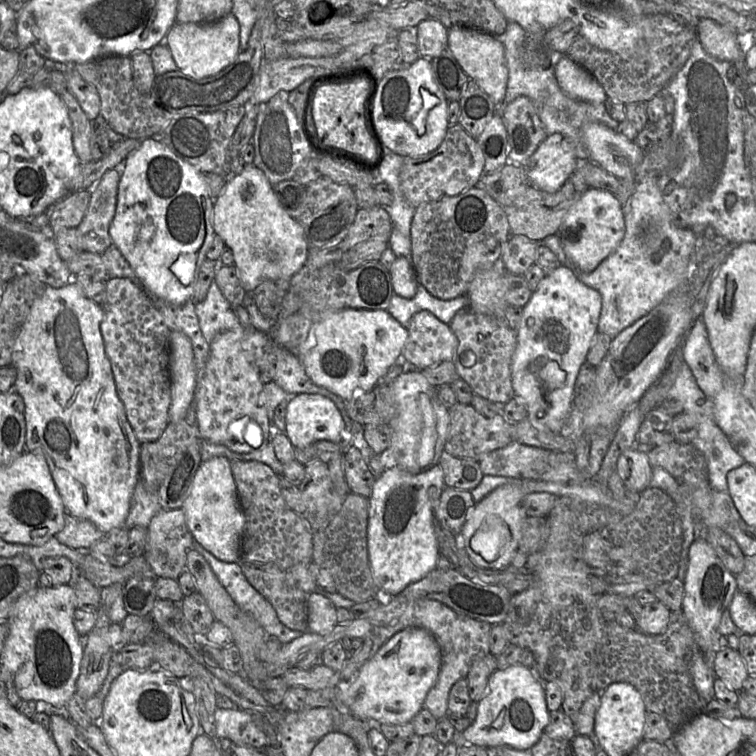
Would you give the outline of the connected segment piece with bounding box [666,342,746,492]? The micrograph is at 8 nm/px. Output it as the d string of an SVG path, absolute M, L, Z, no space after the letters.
M682 342L675 348L668 359L666 369L675 370L676 377L669 389L666 400L677 400L683 408L684 413L691 416L697 429L696 438L692 444L703 454L707 463L708 481L710 486L720 492L728 492L727 474L746 463L745 459L735 450L726 434L718 426L712 401L698 386L691 369L685 362L682 353Z

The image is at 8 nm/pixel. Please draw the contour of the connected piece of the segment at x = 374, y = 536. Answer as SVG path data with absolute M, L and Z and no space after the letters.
M439 464L413 474L394 466L377 477L368 498L367 547L370 569L378 591L395 596L411 583L436 569L440 549L435 533L435 513L438 500L431 500L429 488L446 487Z

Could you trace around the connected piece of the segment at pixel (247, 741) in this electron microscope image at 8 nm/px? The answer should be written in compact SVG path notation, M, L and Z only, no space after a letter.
M216 708L214 717L219 738L227 738L237 746L257 749L269 745L269 738L256 724L252 711L240 708Z

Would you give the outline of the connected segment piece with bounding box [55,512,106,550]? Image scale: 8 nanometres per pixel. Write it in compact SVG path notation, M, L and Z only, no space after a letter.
M67 512L63 529L55 535L60 543L77 550L89 549L104 536L106 534L89 520L75 517Z

